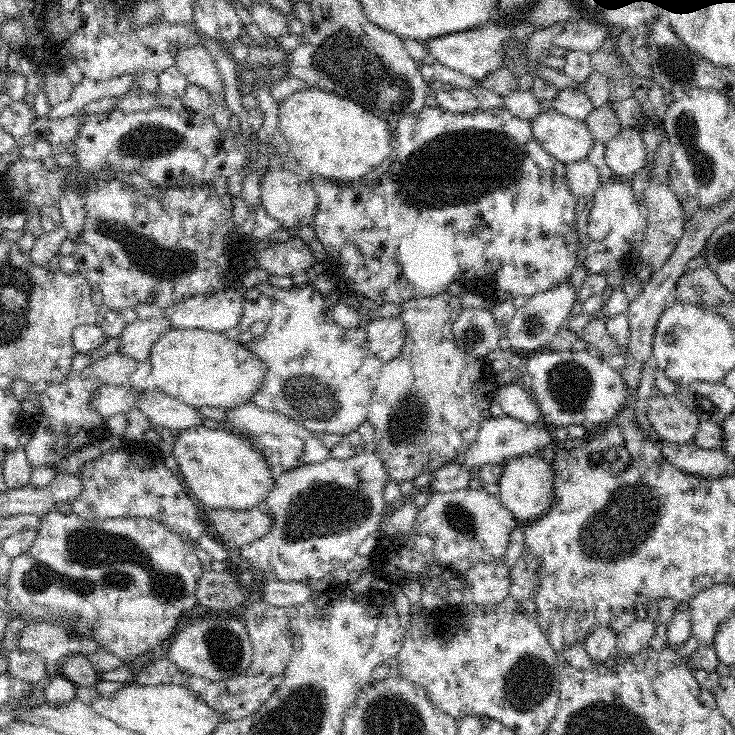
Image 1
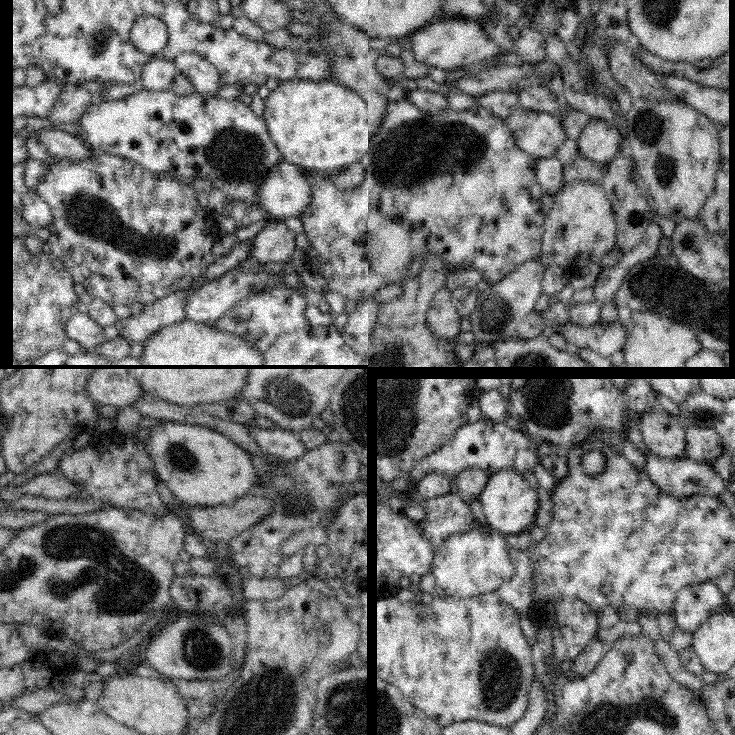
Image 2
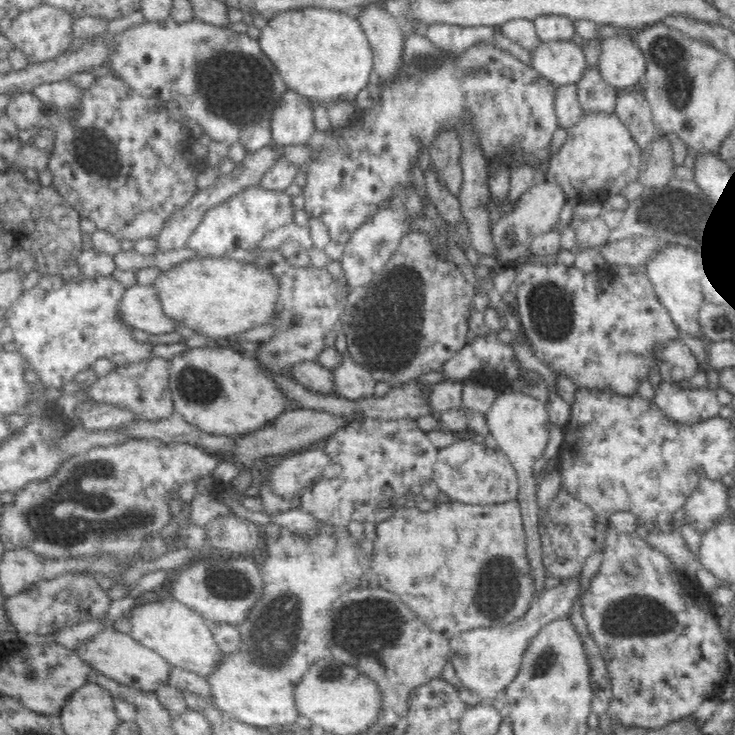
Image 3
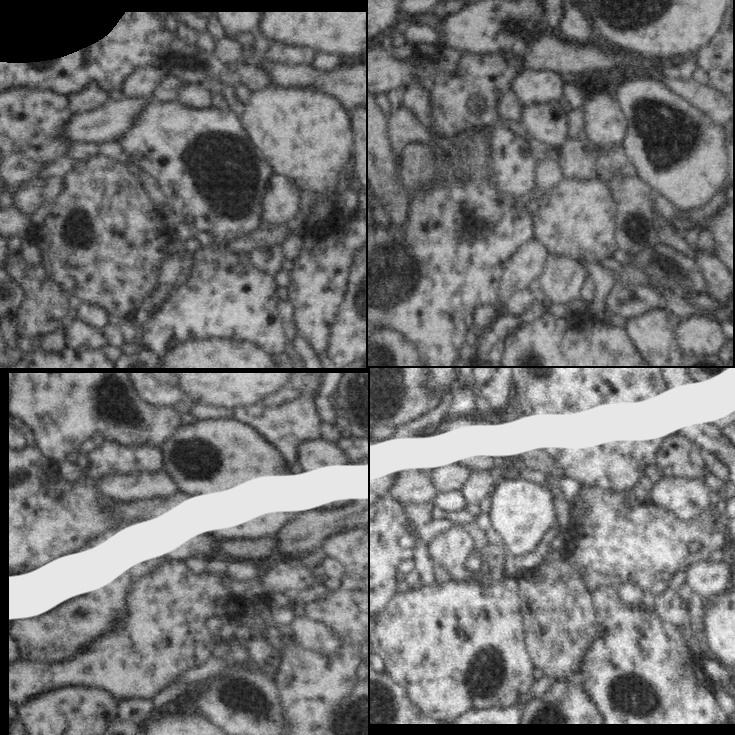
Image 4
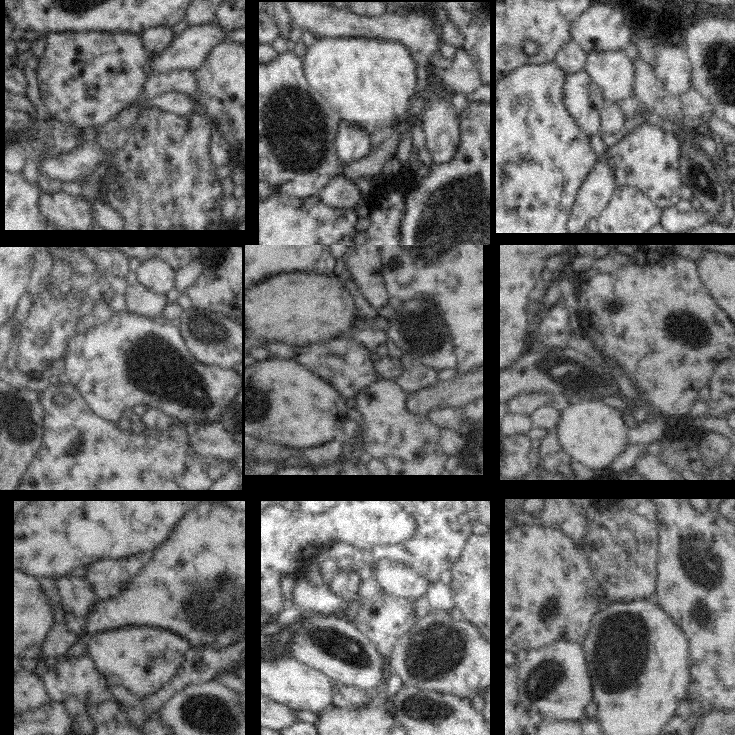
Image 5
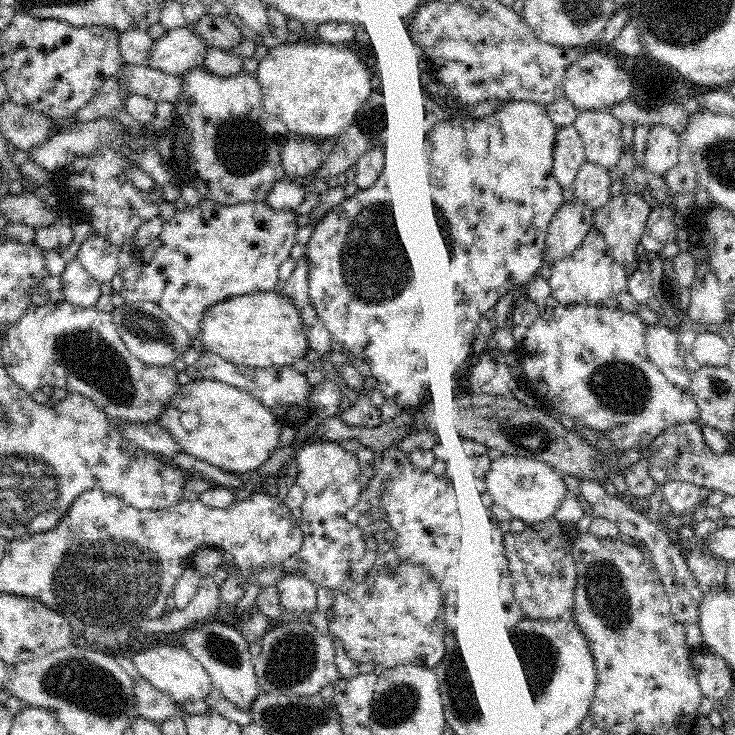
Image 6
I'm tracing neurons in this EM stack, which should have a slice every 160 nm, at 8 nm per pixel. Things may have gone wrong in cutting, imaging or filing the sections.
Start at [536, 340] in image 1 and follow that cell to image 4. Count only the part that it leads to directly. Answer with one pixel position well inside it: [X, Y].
[524, 267]

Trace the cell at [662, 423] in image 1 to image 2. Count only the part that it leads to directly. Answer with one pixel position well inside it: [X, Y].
[664, 437]

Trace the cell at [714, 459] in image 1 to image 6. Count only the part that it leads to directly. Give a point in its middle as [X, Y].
[683, 498]

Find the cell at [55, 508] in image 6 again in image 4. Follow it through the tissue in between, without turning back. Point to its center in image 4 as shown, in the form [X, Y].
[30, 520]

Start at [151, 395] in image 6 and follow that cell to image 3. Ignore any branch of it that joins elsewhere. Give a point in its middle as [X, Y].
[61, 328]

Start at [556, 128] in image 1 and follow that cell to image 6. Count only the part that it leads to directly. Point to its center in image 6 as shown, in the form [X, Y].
[604, 145]

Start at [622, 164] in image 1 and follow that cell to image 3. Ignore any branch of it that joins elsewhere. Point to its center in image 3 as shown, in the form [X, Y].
[621, 62]

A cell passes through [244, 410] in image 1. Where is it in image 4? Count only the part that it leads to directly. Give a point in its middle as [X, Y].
[318, 458]

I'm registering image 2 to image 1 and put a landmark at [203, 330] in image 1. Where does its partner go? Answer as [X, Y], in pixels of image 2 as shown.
[181, 316]

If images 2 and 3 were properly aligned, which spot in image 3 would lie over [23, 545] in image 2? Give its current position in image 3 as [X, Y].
[32, 470]

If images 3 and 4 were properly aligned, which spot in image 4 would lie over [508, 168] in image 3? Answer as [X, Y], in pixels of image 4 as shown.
[482, 223]

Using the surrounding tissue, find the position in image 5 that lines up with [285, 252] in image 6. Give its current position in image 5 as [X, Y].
[362, 243]

